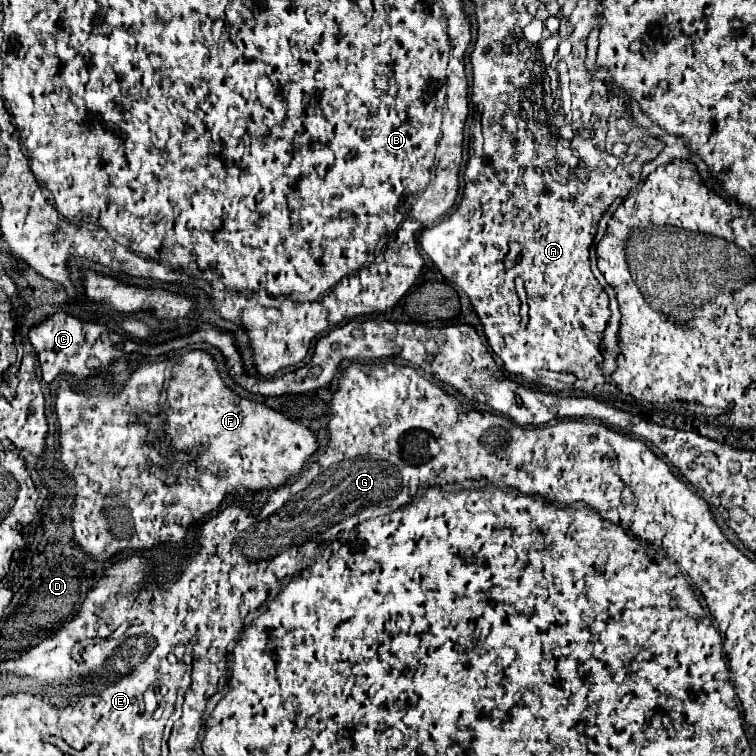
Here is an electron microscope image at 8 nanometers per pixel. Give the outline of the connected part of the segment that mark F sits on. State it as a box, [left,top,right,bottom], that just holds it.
[57,351,319,559]

